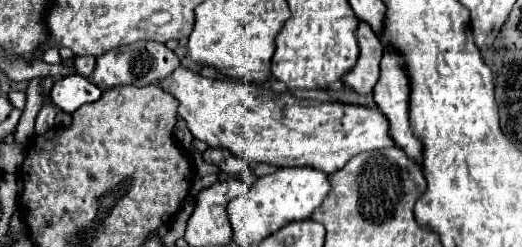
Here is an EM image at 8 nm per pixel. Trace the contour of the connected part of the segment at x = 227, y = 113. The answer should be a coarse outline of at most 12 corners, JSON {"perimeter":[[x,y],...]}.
{"perimeter":[[182,65],[160,87],[210,147],[330,175],[394,145],[378,109]]}

